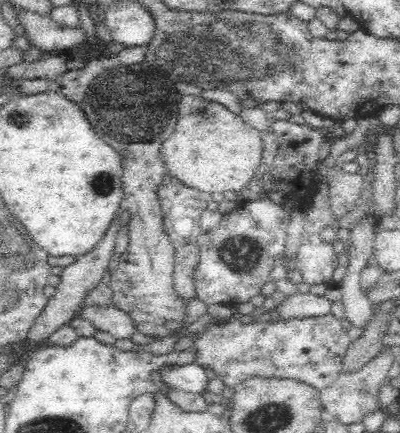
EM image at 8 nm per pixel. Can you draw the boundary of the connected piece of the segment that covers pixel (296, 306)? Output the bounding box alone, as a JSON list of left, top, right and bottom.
[277,292,332,322]

